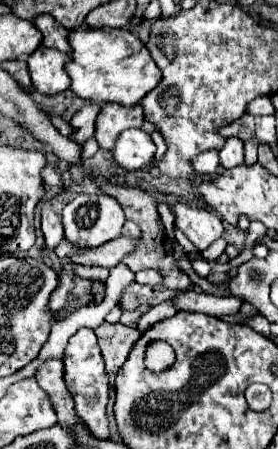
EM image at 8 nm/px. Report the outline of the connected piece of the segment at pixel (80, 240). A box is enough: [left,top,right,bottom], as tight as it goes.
[62,193,126,249]

